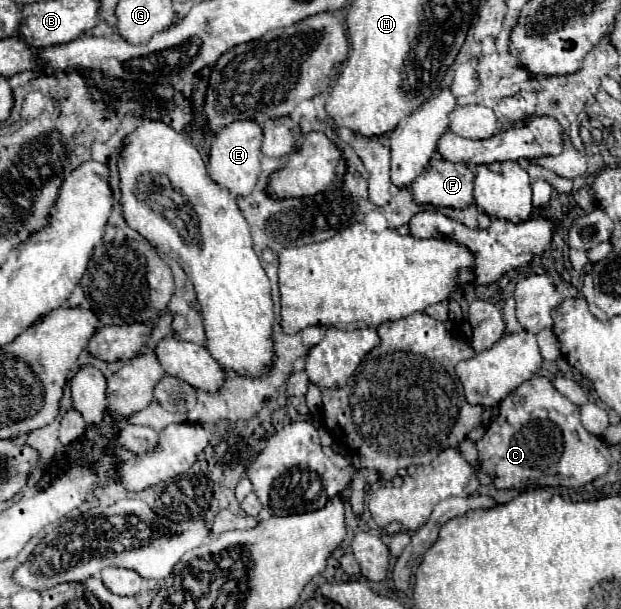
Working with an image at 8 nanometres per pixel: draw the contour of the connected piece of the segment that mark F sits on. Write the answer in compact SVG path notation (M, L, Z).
M434 159L410 185L416 203L464 209L474 203L474 171L464 163Z

